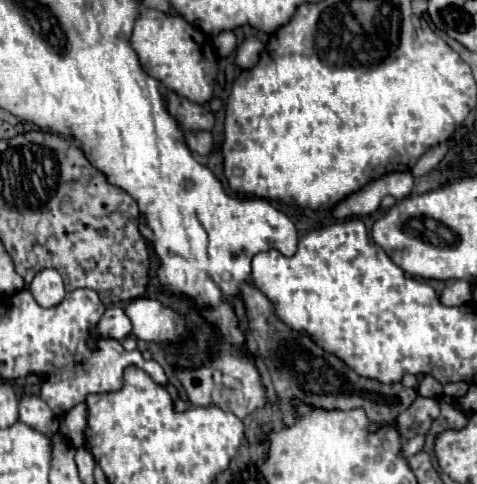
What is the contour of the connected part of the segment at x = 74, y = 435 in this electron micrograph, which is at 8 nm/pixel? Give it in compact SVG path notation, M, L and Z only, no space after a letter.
M84 402L76 404L64 418L62 418L60 434L66 442L70 442L74 448L84 444L84 428L86 428L86 406Z

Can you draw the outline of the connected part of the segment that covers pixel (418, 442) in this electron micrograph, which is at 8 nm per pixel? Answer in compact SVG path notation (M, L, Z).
M424 434L424 436L416 436L414 440L406 440L406 442L402 444L402 456L408 458L408 456L420 452L422 446L424 446L424 440L426 440L426 434Z

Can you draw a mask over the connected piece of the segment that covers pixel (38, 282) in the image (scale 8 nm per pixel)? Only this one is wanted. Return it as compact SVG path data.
M52 268L36 274L36 278L30 284L30 292L42 308L58 306L64 300L64 294L66 294L62 276L58 272L54 272Z

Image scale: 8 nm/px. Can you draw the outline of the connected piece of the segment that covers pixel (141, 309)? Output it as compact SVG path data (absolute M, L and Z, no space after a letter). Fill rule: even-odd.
M138 298L132 300L126 308L124 308L126 316L132 322L132 334L138 340L144 342L178 342L184 334L186 334L186 322L184 316L180 316L178 312L174 312L172 308L162 306L158 300L150 300L150 298Z

